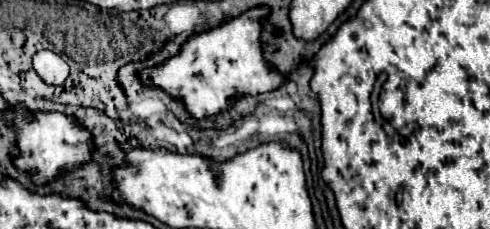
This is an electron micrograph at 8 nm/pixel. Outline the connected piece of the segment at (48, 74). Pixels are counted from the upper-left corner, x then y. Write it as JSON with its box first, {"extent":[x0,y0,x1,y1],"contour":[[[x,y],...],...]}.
{"extent":[34,50,70,86],"contour":[[[40,50],[34,54],[34,70],[46,84],[52,86],[62,86],[70,76],[68,64],[52,50]]]}

